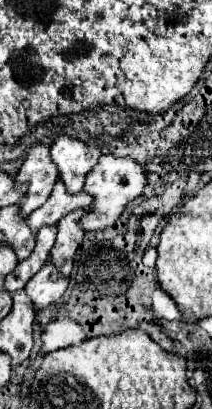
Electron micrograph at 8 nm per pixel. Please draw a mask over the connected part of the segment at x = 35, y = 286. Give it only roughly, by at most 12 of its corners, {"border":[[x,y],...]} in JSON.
{"border":[[50,262],[26,284],[34,310],[58,302],[68,286]]}

